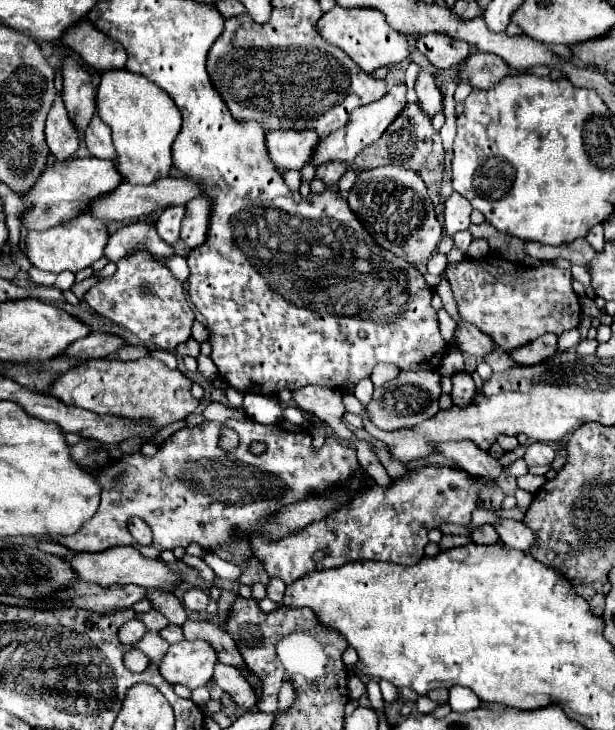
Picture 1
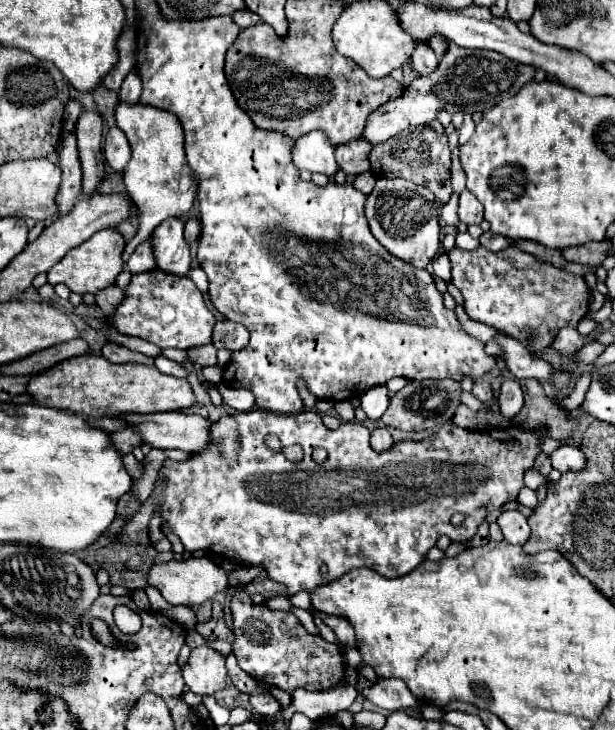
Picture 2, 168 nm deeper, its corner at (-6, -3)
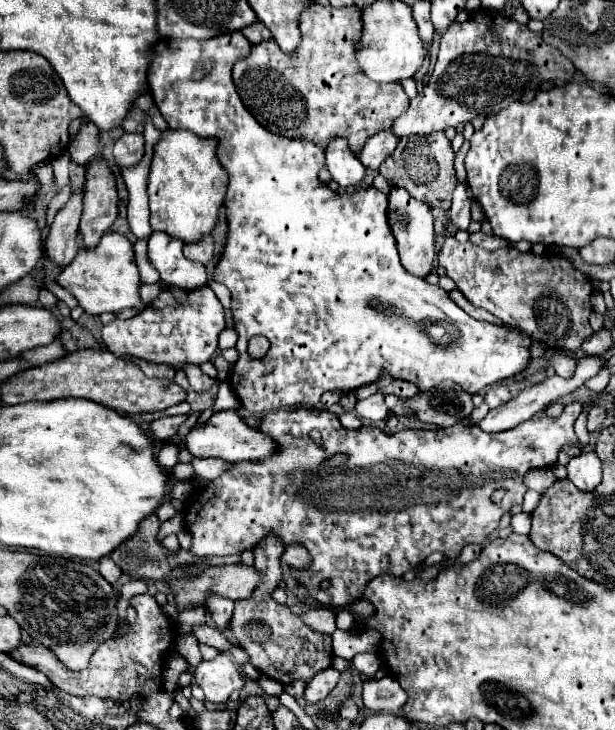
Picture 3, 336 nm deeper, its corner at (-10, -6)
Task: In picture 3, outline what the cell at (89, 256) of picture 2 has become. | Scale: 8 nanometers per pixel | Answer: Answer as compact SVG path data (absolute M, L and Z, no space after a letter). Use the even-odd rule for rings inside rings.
M116 232L104 234L96 248L80 248L76 258L62 270L56 282L74 294L86 314L98 316L102 312L118 312L122 308L144 308L138 292L140 276L132 242Z

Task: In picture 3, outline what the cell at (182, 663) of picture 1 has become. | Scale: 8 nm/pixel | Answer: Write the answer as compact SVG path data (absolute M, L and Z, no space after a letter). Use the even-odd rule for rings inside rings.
M220 652L212 660L200 660L194 672L196 684L204 690L204 696L212 704L224 704L234 690L244 686L240 668L234 664L230 654Z

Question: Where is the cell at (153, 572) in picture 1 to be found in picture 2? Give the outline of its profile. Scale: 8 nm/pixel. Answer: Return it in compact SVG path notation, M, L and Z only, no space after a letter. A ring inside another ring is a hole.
M190 557L184 561L172 559L168 563L152 565L152 569L148 573L148 583L158 587L170 605L194 607L194 605L202 605L204 601L212 599L216 593L226 591L228 589L228 573L208 557Z

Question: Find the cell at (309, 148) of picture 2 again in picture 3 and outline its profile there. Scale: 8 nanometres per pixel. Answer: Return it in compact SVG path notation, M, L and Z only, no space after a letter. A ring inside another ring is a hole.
M334 138L326 146L326 170L332 174L332 180L342 188L358 186L366 174L366 168L348 150L346 138Z

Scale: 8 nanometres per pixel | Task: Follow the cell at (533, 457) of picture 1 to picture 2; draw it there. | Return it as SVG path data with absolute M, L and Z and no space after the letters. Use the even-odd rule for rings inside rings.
M562 445L560 449L556 449L550 455L550 459L552 459L552 467L558 469L560 473L584 471L586 467L586 455L578 447L570 447L570 445Z

